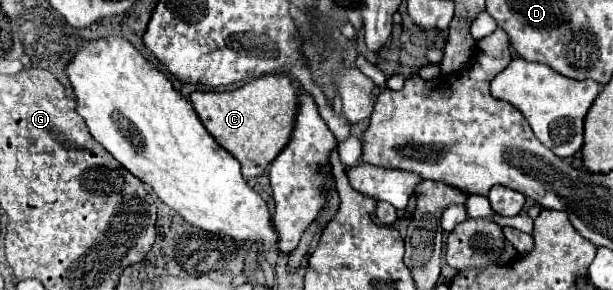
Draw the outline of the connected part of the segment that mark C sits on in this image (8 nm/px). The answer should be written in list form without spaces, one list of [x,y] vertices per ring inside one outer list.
[[[284,73],[260,77],[236,91],[196,91],[190,95],[190,101],[200,121],[208,127],[208,133],[240,161],[246,179],[258,177],[290,139],[296,111],[296,87]]]

